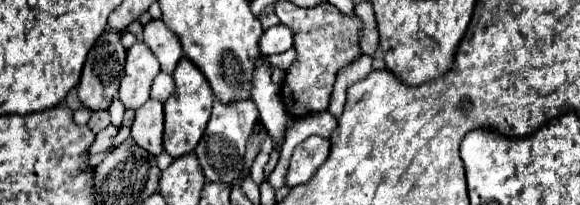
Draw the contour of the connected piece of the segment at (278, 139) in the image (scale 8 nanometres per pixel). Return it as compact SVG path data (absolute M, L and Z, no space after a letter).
M264 59L258 61L258 69L254 75L254 87L252 87L252 99L260 109L260 121L266 127L266 131L272 135L274 143L284 143L284 131L286 131L286 107L282 103L280 87L272 83L270 71L264 65Z

